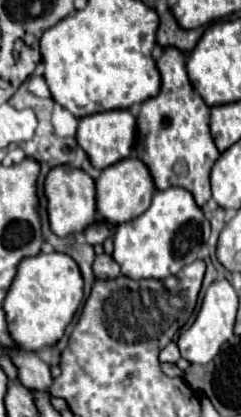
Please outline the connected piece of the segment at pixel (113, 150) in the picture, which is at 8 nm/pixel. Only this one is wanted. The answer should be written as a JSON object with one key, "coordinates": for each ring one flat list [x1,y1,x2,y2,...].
{"coordinates":[[127,109,95,113,95,115,79,119,77,143,87,153,93,167,105,169,105,167,109,167,121,159,127,159,131,155,133,141,135,141,135,127,137,127,137,121]]}

